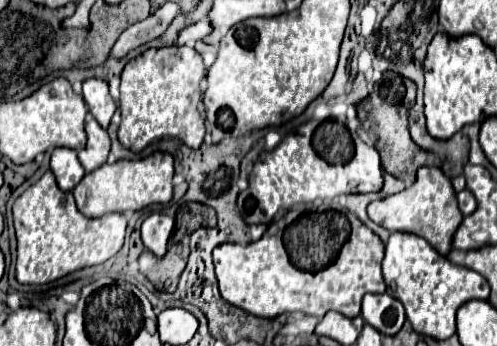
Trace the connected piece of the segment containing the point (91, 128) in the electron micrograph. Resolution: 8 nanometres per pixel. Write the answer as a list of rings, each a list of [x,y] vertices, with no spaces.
[[[90,119],[86,123],[86,135],[88,135],[88,141],[86,141],[86,147],[78,151],[78,159],[86,169],[86,173],[90,173],[106,163],[110,153],[110,137],[106,129],[98,125],[96,119]]]

